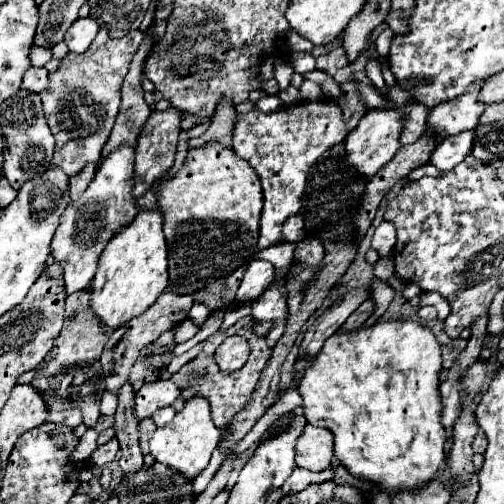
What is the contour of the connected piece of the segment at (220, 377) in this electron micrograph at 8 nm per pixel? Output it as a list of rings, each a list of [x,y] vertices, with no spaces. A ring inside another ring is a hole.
[[[251,316],[241,318],[233,328],[229,328],[229,330],[223,332],[223,334],[213,334],[213,336],[209,336],[203,344],[205,344],[205,346],[203,346],[203,350],[197,354],[197,358],[193,358],[191,362],[187,362],[177,374],[171,376],[171,380],[175,380],[175,384],[177,384],[181,390],[193,388],[199,396],[205,396],[205,398],[211,402],[211,418],[213,418],[215,426],[217,426],[217,428],[223,428],[223,426],[227,426],[227,424],[233,420],[233,416],[235,416],[239,410],[243,410],[243,406],[247,404],[247,400],[249,400],[249,396],[253,394],[255,384],[257,384],[257,380],[259,380],[259,376],[261,376],[261,370],[265,368],[267,360],[271,358],[271,348],[267,348],[267,342],[265,342],[265,340],[259,340],[259,338],[255,336],[255,332],[251,332]],[[235,334],[237,334],[237,336],[243,336],[243,338],[249,342],[249,346],[251,346],[249,360],[247,360],[247,364],[245,364],[241,370],[237,370],[237,372],[221,372],[219,366],[215,364],[213,354],[215,354],[217,346],[219,346],[227,336],[235,336]],[[197,370],[205,370],[207,376],[203,376],[203,378],[191,378],[193,372],[197,372]]]

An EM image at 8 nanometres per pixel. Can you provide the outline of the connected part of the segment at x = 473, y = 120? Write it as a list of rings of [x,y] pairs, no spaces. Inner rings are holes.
[[[483,82],[479,84],[471,84],[471,88],[467,88],[467,92],[447,104],[439,104],[439,108],[431,110],[429,118],[427,118],[427,132],[433,134],[437,140],[445,140],[449,136],[455,136],[455,134],[461,134],[461,132],[467,132],[467,130],[475,130],[477,124],[479,124],[479,116],[483,114],[483,104],[477,102],[477,96],[479,96],[479,88],[481,88]]]

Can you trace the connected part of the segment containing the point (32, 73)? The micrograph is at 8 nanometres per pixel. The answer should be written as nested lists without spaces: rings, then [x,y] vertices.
[[[29,68],[25,72],[21,86],[31,92],[41,92],[43,88],[47,88],[47,76],[49,76],[49,72],[45,68]]]

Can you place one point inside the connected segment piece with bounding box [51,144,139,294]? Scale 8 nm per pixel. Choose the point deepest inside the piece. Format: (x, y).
(108, 205)

